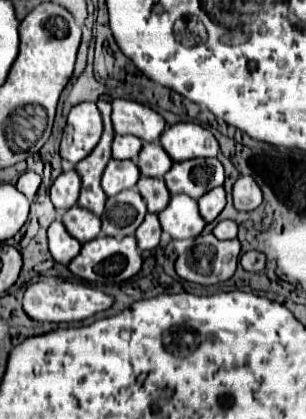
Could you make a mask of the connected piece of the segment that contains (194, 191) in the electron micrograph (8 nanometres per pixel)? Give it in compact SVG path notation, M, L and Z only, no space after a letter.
M193 158L175 162L165 174L165 184L171 194L187 194L193 200L221 186L225 180L223 164L217 158Z

